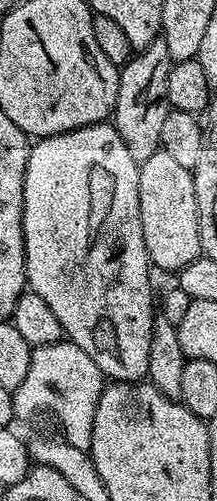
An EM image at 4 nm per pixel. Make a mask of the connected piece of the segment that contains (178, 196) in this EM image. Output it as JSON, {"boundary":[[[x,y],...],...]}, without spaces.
{"boundary":[[[159,149],[138,167],[138,208],[146,255],[162,270],[177,272],[201,255],[194,175]]]}

